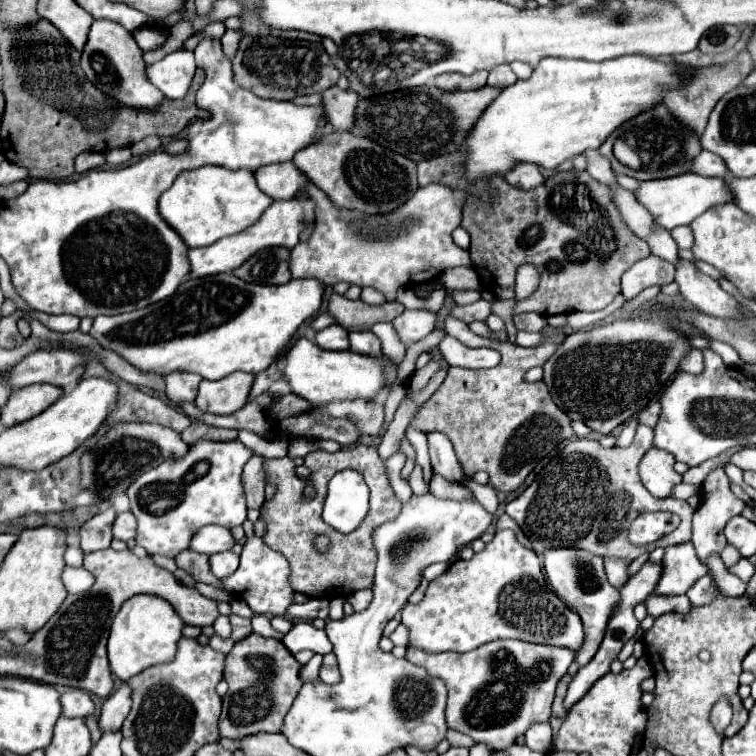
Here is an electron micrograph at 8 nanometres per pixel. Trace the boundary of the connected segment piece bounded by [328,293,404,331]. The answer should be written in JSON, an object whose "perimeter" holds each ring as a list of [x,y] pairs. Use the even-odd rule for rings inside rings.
{"perimeter":[[[332,293],[328,301],[328,313],[342,325],[346,331],[368,331],[378,321],[392,321],[404,311],[402,303],[384,303],[378,307],[366,305],[364,301],[352,301],[344,295]]]}

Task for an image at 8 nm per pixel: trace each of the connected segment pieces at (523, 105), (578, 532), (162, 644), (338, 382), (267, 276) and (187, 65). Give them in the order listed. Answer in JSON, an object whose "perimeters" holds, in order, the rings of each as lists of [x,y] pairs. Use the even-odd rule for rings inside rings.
{"perimeters":[[[[624,55],[604,63],[576,61],[576,59],[542,59],[532,77],[518,79],[514,85],[504,87],[500,95],[480,115],[468,137],[464,139],[464,177],[470,185],[478,179],[490,179],[494,175],[506,175],[516,163],[536,163],[538,167],[556,169],[562,161],[572,159],[586,149],[598,149],[604,139],[634,115],[658,105],[662,101],[664,87],[676,87],[680,81],[680,69],[660,63],[646,55]]],[[[640,423],[636,429],[636,437],[628,448],[604,448],[594,439],[572,439],[572,441],[568,441],[562,447],[562,451],[556,457],[552,457],[550,463],[536,475],[532,485],[522,495],[518,495],[514,501],[510,501],[506,505],[506,513],[520,525],[520,529],[530,539],[532,549],[538,555],[542,555],[546,549],[572,547],[572,549],[590,551],[598,557],[616,557],[616,559],[634,561],[636,557],[650,553],[656,547],[666,548],[680,545],[680,543],[688,543],[692,537],[692,513],[694,513],[694,509],[688,505],[688,501],[678,501],[672,497],[656,499],[648,493],[648,489],[642,485],[642,481],[638,477],[638,461],[652,447],[652,437],[654,437],[652,427]],[[642,511],[672,511],[672,513],[680,515],[682,523],[676,531],[664,536],[660,541],[656,541],[648,547],[634,547],[628,541],[628,525]]],[[[154,595],[130,597],[114,617],[108,637],[108,661],[112,673],[126,681],[146,667],[168,663],[176,653],[176,643],[180,639],[182,627],[184,621],[180,621],[178,613],[164,599]]],[[[300,337],[282,357],[284,367],[280,373],[288,381],[292,393],[304,397],[312,407],[320,407],[332,401],[352,401],[352,399],[372,399],[384,385],[380,361],[352,353],[352,351],[326,351],[316,343]]],[[[270,247],[258,251],[242,267],[232,271],[238,279],[260,285],[282,285],[292,279],[290,275],[290,249]]],[[[178,49],[166,55],[162,61],[148,65],[146,75],[152,85],[156,85],[168,99],[184,99],[196,71],[194,53],[188,49]]]]}

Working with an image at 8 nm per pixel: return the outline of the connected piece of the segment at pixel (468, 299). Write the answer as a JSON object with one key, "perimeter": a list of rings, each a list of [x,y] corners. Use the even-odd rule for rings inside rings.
{"perimeter":[[[456,289],[456,291],[450,293],[450,297],[458,305],[468,305],[468,303],[474,303],[474,301],[480,299],[480,291],[476,291],[476,289]]]}

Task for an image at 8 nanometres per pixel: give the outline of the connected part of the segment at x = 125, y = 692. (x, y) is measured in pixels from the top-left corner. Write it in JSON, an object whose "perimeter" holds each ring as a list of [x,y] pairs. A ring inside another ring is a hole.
{"perimeter":[[[124,683],[120,689],[116,689],[106,703],[102,705],[102,715],[98,719],[98,729],[102,733],[112,733],[118,731],[122,727],[122,721],[126,719],[128,711],[130,711],[132,699],[130,699],[130,689]]]}

